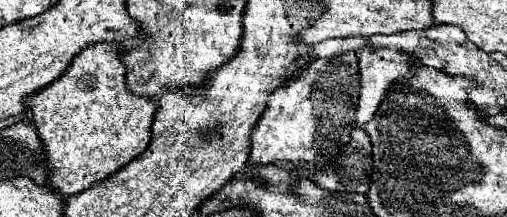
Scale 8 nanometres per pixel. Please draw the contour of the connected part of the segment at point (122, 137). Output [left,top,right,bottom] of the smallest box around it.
[28,42,156,196]

